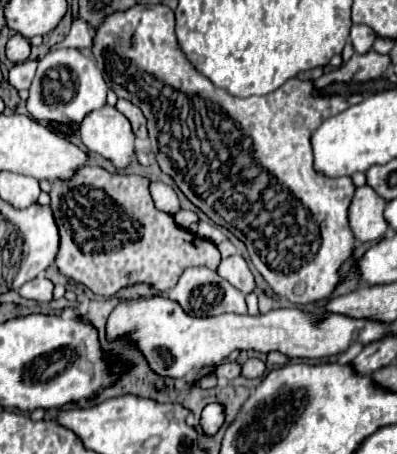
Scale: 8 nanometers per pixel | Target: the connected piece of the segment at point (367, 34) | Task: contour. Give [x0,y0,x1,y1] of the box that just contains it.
[351,25,375,53]

